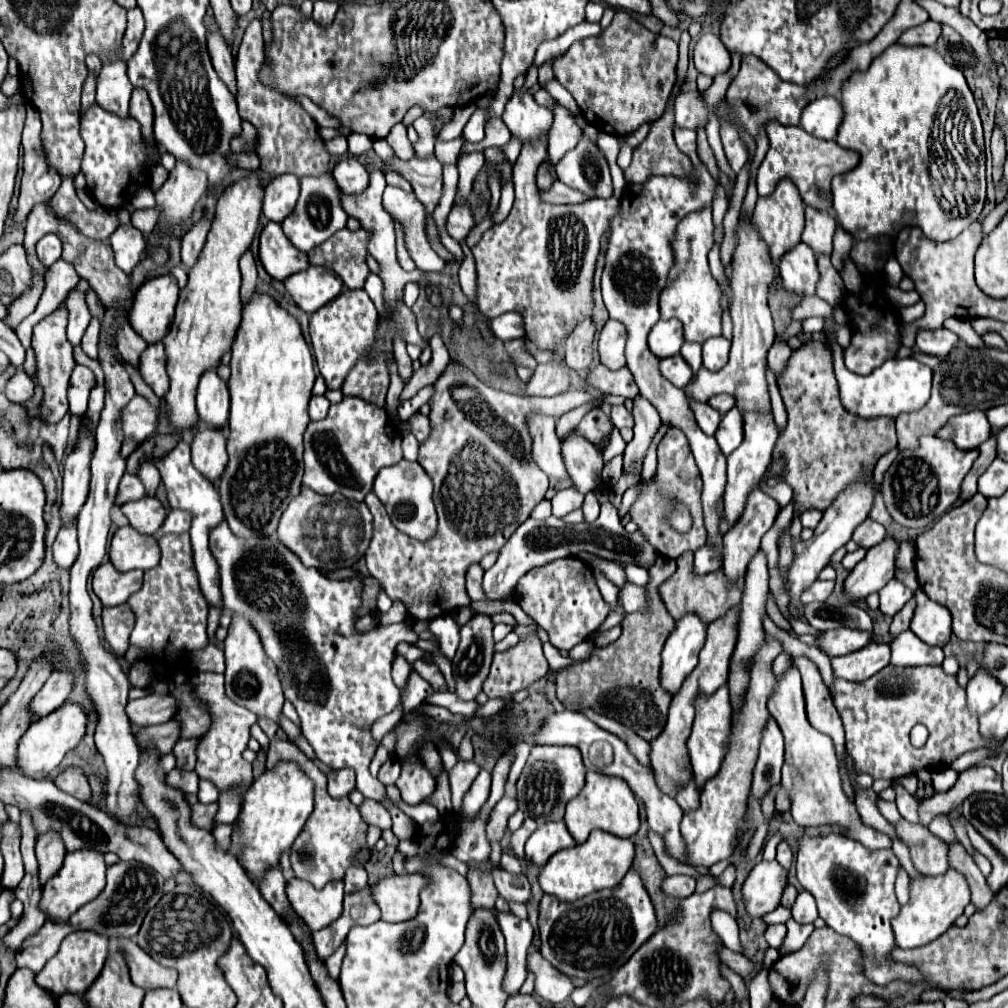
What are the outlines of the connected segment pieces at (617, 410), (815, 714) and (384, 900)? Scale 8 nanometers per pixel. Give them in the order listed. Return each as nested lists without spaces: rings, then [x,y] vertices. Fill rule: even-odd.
[[[613,406],[611,410],[611,422],[615,428],[633,428],[633,414],[625,406]]]
[[[805,656],[793,658],[793,666],[797,666],[801,680],[803,680],[803,694],[805,694],[805,710],[811,726],[823,734],[827,734],[837,750],[837,758],[841,760],[841,782],[845,786],[845,794],[855,798],[853,786],[849,782],[849,772],[845,768],[845,732],[841,718],[831,702],[829,688],[825,686],[819,668]]]
[[[419,874],[385,876],[373,886],[373,898],[381,908],[381,920],[407,922],[417,916],[419,890],[427,880]]]

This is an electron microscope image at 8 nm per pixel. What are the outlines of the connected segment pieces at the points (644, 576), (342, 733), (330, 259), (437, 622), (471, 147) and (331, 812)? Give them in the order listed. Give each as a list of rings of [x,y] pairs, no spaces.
[[[635,566],[635,570],[629,570],[629,580],[637,586],[645,588],[645,582],[649,582],[649,572],[641,566]]]
[[[225,522],[209,534],[209,548],[217,558],[219,574],[221,574],[221,592],[223,604],[235,614],[245,616],[261,636],[267,656],[279,664],[279,678],[283,684],[285,698],[295,706],[301,730],[315,756],[327,764],[329,768],[353,768],[357,774],[357,790],[365,798],[373,798],[377,802],[389,800],[393,806],[411,816],[419,826],[427,820],[437,820],[439,812],[433,804],[421,802],[421,806],[409,806],[403,800],[395,802],[387,796],[385,786],[371,776],[369,764],[375,756],[379,742],[375,742],[371,734],[371,726],[385,714],[393,712],[401,700],[399,688],[391,680],[391,664],[395,658],[395,646],[405,642],[405,638],[417,638],[411,626],[375,626],[373,630],[359,634],[355,630],[357,608],[361,606],[361,582],[359,580],[329,580],[317,568],[307,568],[301,560],[289,552],[275,536],[269,538],[239,538],[235,536]]]
[[[347,228],[333,234],[327,242],[309,252],[309,262],[331,268],[347,288],[363,288],[369,268],[365,264],[369,236],[365,230],[351,232]]]
[[[451,616],[433,618],[433,622],[429,622],[429,630],[435,632],[435,636],[457,636],[455,620]]]
[[[499,116],[489,118],[489,122],[485,124],[485,140],[479,142],[479,144],[467,142],[463,146],[461,154],[469,154],[469,152],[475,152],[475,150],[485,150],[487,146],[505,146],[509,142],[509,138],[511,138],[511,134],[509,134],[509,128],[505,126],[505,122]]]
[[[259,718],[257,724],[269,738],[269,750],[267,750],[267,766],[275,766],[279,760],[297,760],[299,766],[309,774],[309,778],[315,782],[315,808],[311,816],[307,818],[299,838],[293,842],[289,854],[291,854],[291,868],[299,880],[311,882],[315,888],[323,888],[331,880],[341,880],[345,876],[345,870],[349,866],[365,864],[373,856],[373,848],[367,844],[367,824],[361,820],[361,814],[357,806],[349,798],[331,798],[327,792],[327,776],[289,740],[277,738],[277,728],[269,718]]]

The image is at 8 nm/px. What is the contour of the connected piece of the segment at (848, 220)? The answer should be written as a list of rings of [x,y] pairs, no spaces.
[[[889,46],[879,58],[871,62],[867,70],[855,70],[841,86],[841,106],[843,106],[843,122],[837,132],[837,144],[843,148],[853,148],[859,152],[859,166],[849,170],[847,174],[839,174],[833,178],[833,210],[837,212],[839,226],[853,234],[855,240],[867,240],[881,234],[897,236],[897,232],[905,226],[919,226],[927,238],[931,240],[949,240],[955,238],[965,226],[969,226],[983,208],[983,190],[975,196],[973,212],[967,216],[951,216],[945,212],[931,188],[929,176],[929,158],[931,158],[931,142],[929,142],[929,126],[933,126],[933,110],[937,110],[937,102],[941,102],[941,94],[945,90],[957,90],[965,94],[965,106],[969,110],[969,118],[979,126],[977,106],[973,94],[967,86],[965,76],[953,64],[947,64],[943,56],[933,46]]]

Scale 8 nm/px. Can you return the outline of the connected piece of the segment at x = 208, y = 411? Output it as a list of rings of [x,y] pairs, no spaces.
[[[217,366],[207,370],[197,386],[197,412],[201,422],[215,428],[225,428],[229,418],[227,382],[219,378]]]

